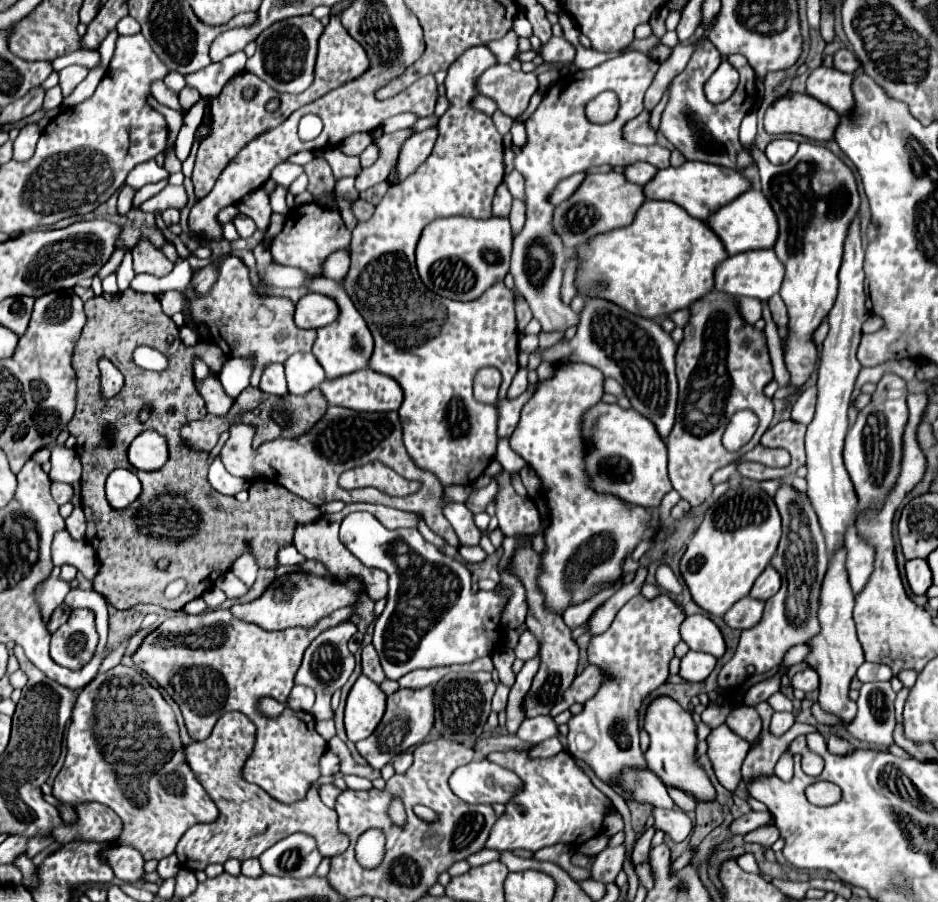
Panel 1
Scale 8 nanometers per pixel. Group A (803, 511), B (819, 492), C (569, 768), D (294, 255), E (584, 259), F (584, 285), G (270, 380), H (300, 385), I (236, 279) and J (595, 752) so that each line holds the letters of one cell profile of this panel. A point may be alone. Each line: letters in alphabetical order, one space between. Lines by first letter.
A
B
C
D
E F
G
H
I
J

